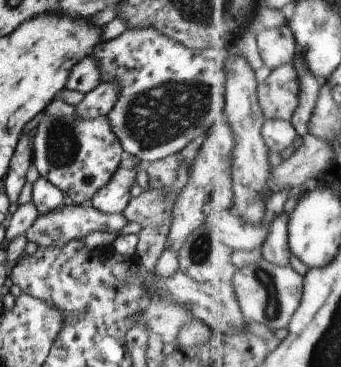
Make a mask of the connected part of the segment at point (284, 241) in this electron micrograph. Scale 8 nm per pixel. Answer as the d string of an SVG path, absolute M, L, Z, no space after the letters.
M283 212L280 214L272 228L270 228L270 236L266 240L262 248L264 258L269 259L278 266L290 266L292 262L292 248L290 248L290 221L292 213Z

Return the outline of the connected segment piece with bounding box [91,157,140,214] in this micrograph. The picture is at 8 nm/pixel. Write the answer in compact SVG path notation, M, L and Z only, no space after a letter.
M122 160L110 182L103 186L92 198L92 207L108 214L120 214L128 206L132 184L136 182L137 165L140 160Z

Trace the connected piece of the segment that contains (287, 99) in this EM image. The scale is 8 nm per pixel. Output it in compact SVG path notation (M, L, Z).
M285 64L259 84L259 95L267 120L293 121L302 106L301 73L297 64Z

